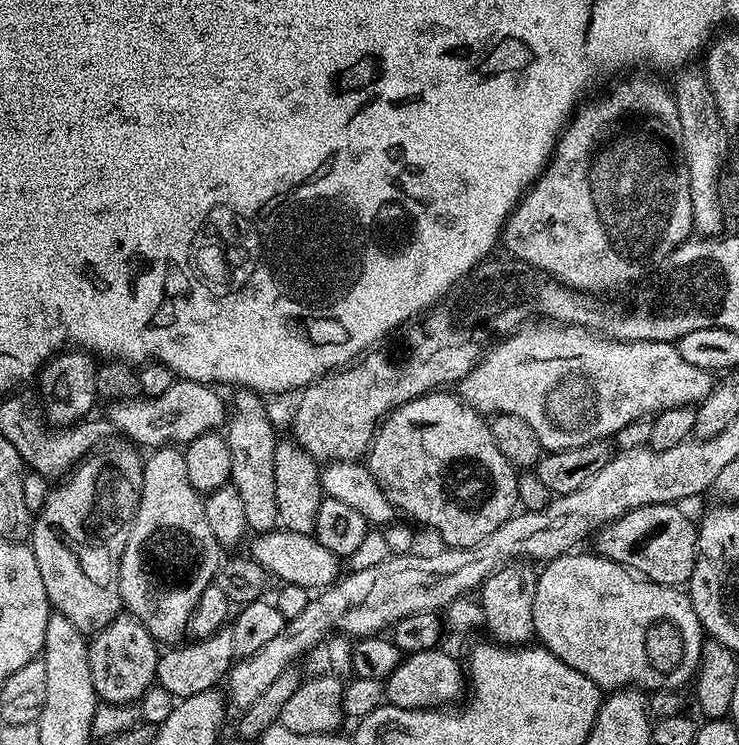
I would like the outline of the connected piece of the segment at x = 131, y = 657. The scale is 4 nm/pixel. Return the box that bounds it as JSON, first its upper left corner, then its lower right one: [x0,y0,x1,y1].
[88,614,161,704]

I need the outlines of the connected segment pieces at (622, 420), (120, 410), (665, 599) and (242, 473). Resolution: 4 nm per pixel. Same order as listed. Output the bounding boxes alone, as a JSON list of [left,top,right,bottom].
[[458,322,713,452],[106,379,209,446],[534,551,705,690],[226,387,278,533]]

